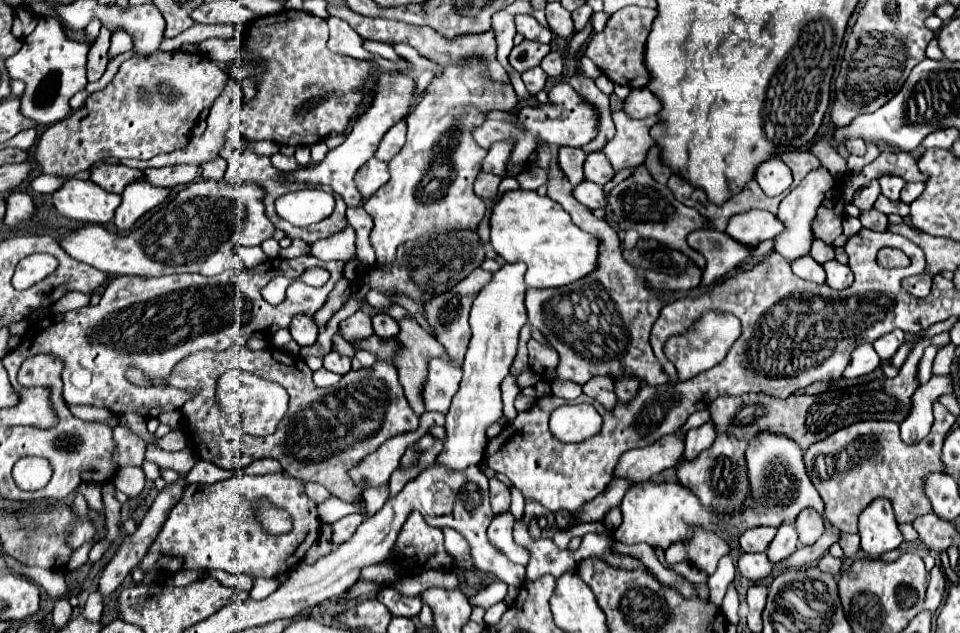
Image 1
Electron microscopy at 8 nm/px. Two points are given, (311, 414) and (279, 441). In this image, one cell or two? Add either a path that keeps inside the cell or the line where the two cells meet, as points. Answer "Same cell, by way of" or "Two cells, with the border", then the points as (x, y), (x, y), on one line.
Same cell, by way of (297, 431)

